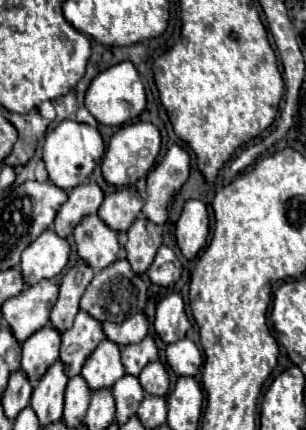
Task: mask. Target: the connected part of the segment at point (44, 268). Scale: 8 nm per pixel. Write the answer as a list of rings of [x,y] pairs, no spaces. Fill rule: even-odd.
[[[53,229],[41,233],[21,257],[21,275],[25,285],[35,285],[41,279],[55,279],[69,259],[69,241],[57,237]]]

